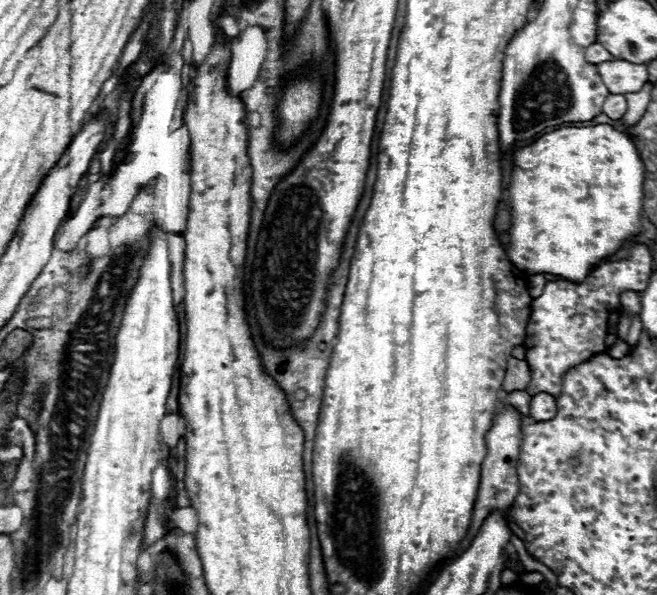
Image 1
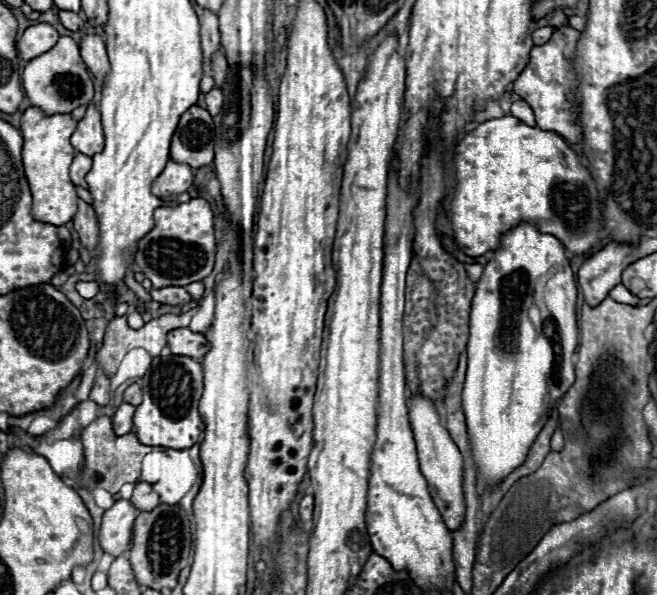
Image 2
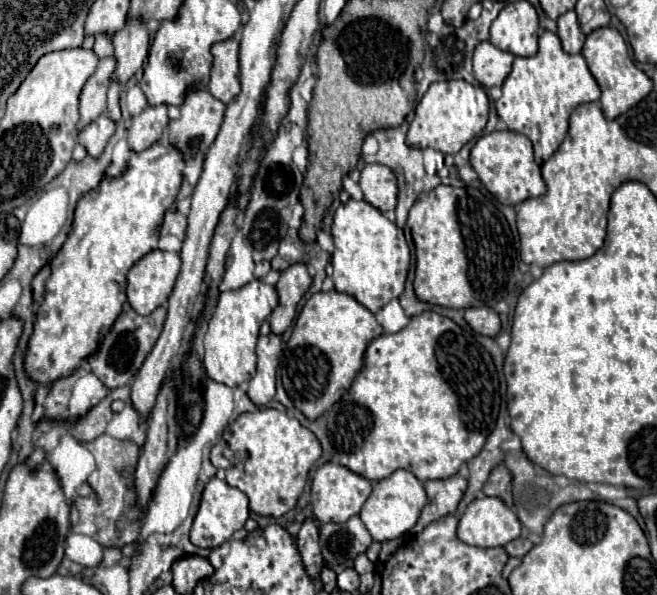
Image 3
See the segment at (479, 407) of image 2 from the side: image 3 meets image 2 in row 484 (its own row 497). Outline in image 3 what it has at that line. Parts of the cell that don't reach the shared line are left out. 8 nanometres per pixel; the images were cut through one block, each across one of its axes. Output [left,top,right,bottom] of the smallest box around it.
[458,498,520,548]

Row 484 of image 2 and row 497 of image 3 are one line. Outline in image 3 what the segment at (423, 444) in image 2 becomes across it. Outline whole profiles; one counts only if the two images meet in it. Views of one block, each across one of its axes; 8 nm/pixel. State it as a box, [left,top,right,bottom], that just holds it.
[416,474,466,532]

